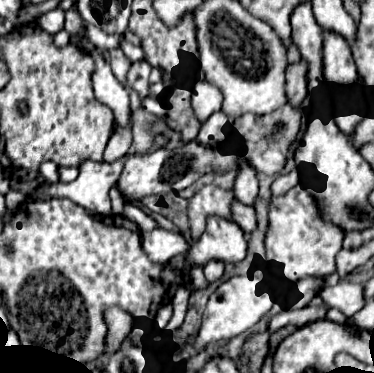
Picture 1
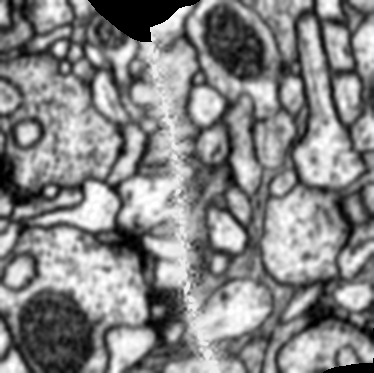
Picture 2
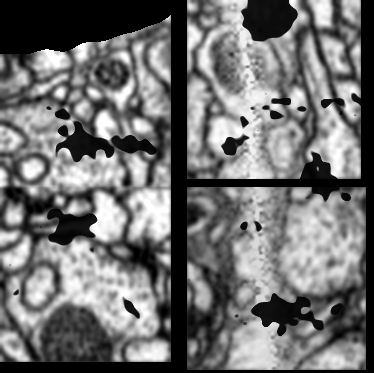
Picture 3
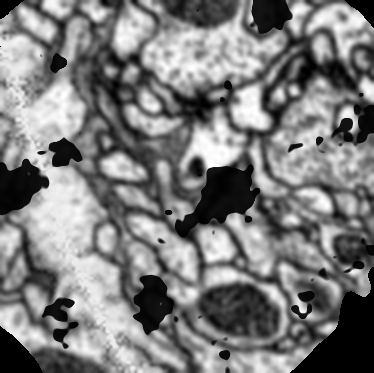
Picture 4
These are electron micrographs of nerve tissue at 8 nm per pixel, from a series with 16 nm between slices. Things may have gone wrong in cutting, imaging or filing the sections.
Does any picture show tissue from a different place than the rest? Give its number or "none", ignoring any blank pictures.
none

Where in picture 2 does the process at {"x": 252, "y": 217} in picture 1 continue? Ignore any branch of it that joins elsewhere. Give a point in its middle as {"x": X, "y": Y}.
{"x": 239, "y": 206}

